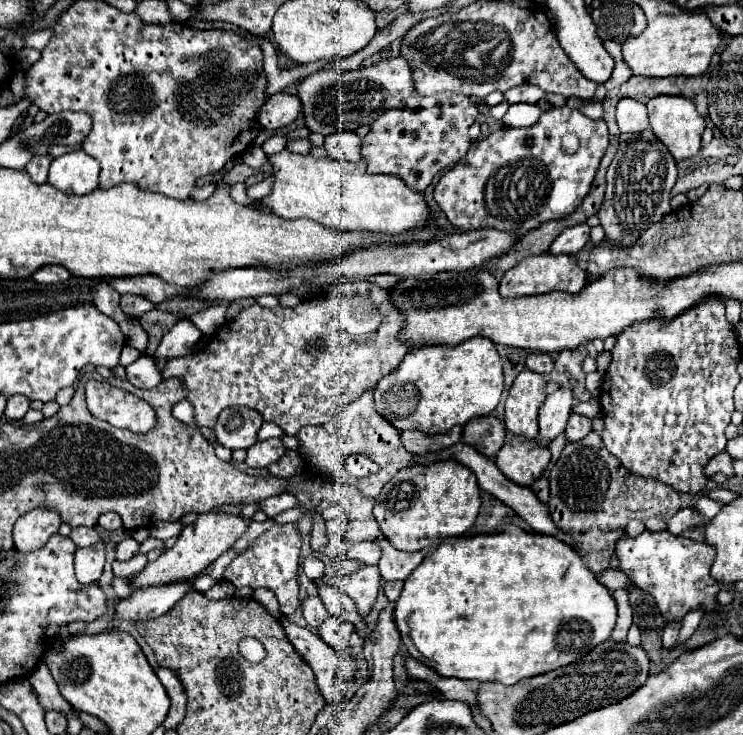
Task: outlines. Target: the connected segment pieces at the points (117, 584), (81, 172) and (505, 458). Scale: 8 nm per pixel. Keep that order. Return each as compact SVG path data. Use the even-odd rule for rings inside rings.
M113 578L113 588L115 588L115 594L119 598L127 598L127 596L131 596L135 592L135 586L127 578Z
M83 150L57 156L49 168L49 182L67 194L89 194L99 182L99 162Z
M513 436L513 440L507 440L499 450L495 464L515 484L529 486L543 474L549 460L551 454L547 448L539 446L535 440Z

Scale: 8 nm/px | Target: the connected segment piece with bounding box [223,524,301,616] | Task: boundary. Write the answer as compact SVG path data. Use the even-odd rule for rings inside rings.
M279 524L271 526L265 534L257 538L255 544L251 544L243 554L239 554L225 570L223 578L231 582L235 588L249 586L255 590L255 584L265 584L271 588L279 600L281 612L285 616L295 614L295 610L301 606L299 602L299 580L297 580L297 558L301 548L301 536L295 530L295 524Z

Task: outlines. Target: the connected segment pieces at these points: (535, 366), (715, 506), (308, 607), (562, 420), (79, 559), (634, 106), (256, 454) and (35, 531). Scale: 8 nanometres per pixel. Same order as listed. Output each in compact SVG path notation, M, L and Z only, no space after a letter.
M531 352L527 358L527 368L535 370L539 374L549 374L553 370L553 360L549 354L543 352Z
M703 494L703 496L699 498L699 502L695 504L695 508L699 508L699 510L709 518L709 520L711 520L711 518L715 518L715 516L723 510L723 506L725 506L725 502L711 500L711 498L709 498L709 496L705 496L705 494Z
M307 596L303 600L303 616L313 628L319 628L319 624L327 618L325 604L319 600L319 596Z
M559 388L557 392L549 394L539 408L539 436L545 440L553 440L559 434L563 434L567 418L571 414L571 406L573 406L571 390Z
M93 544L91 548L77 548L75 550L75 574L81 584L97 582L105 564L105 546Z
M623 98L617 104L617 124L621 132L643 132L649 128L649 116L645 104L633 100L633 98Z
M271 438L271 440L265 440L265 442L255 442L247 450L245 464L249 468L267 468L271 462L277 462L285 452L287 452L287 448L283 446L283 442L279 438Z
M33 508L31 512L23 514L13 528L15 548L21 552L41 548L61 526L59 512L51 508Z

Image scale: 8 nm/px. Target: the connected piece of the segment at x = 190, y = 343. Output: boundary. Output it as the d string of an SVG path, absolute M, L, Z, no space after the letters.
M187 318L179 320L161 340L155 356L157 358L169 358L169 356L185 356L187 350L191 350L199 338L201 338L201 330Z

